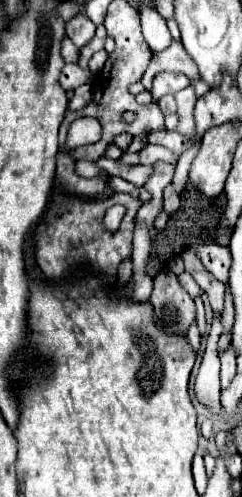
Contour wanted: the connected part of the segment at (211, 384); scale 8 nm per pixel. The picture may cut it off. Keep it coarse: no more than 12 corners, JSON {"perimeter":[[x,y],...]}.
{"perimeter":[[213,318],[195,380],[195,394],[209,410],[219,412],[221,385],[217,353],[223,332]]}

